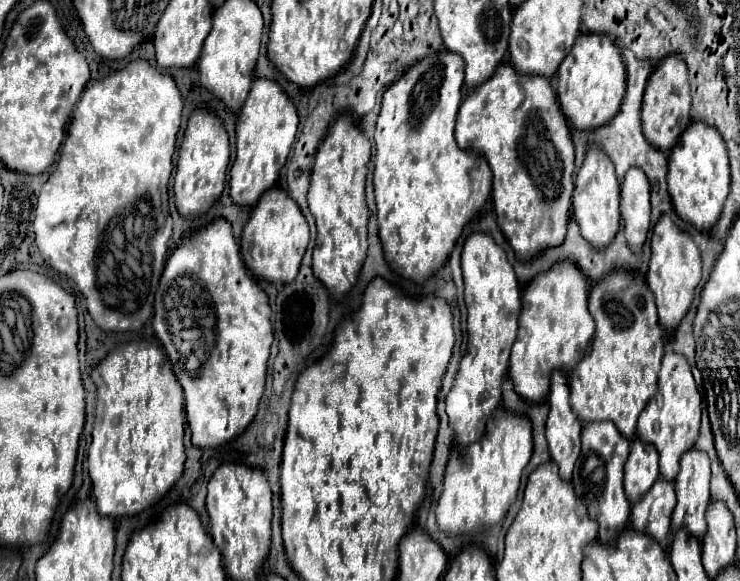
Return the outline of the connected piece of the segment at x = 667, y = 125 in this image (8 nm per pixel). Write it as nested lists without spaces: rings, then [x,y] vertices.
[[[669,55],[655,67],[653,75],[649,77],[649,87],[645,87],[643,95],[641,121],[649,143],[661,147],[663,151],[671,151],[681,131],[685,131],[685,127],[691,123],[689,109],[691,109],[691,95],[689,95],[687,65],[681,55]]]

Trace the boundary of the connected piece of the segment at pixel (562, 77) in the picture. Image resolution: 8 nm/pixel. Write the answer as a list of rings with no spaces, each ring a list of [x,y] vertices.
[[[581,33],[557,71],[557,97],[573,129],[593,131],[605,125],[621,107],[625,95],[625,65],[617,45],[601,33]]]

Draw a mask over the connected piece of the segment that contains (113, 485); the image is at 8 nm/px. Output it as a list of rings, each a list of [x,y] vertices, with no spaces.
[[[129,341],[129,343],[117,345],[109,353],[111,353],[111,357],[107,355],[107,359],[101,361],[91,373],[91,379],[97,387],[97,407],[95,407],[95,423],[93,423],[93,441],[89,447],[89,475],[93,481],[93,497],[97,503],[97,511],[101,511],[101,515],[133,517],[133,515],[141,513],[143,509],[147,509],[153,501],[161,499],[183,473],[183,463],[185,463],[185,453],[183,453],[183,427],[185,427],[183,391],[181,391],[181,385],[177,383],[177,377],[173,375],[173,365],[169,363],[169,357],[165,355],[165,351],[159,345],[149,343],[149,341]]]

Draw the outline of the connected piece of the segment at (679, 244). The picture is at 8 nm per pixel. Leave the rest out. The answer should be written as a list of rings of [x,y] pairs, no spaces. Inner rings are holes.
[[[661,215],[651,235],[651,259],[649,259],[647,283],[657,301],[659,323],[667,327],[667,331],[677,327],[679,319],[683,319],[685,311],[693,301],[693,291],[699,281],[701,281],[701,253],[693,237],[675,227],[669,215]]]

